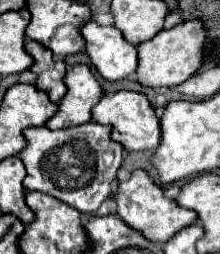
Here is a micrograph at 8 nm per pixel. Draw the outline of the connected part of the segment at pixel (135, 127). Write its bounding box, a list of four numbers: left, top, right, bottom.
[93,91,161,151]

